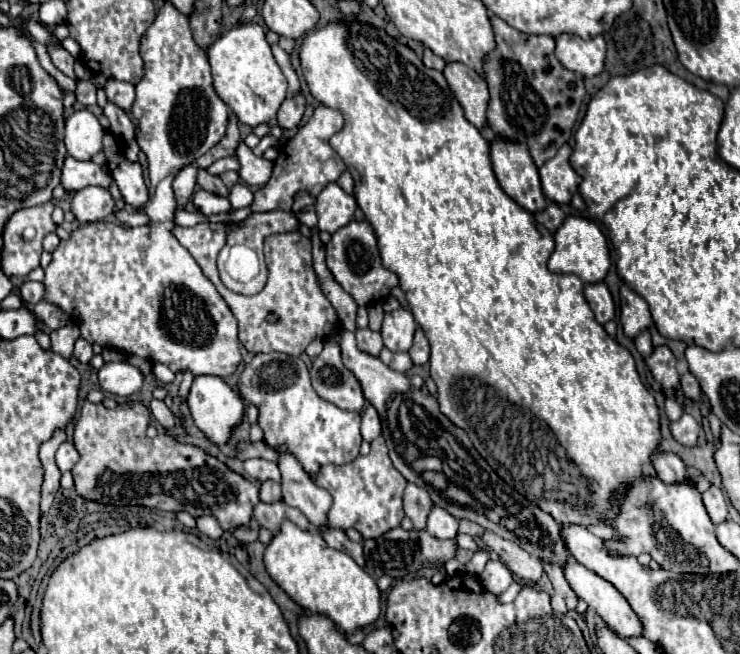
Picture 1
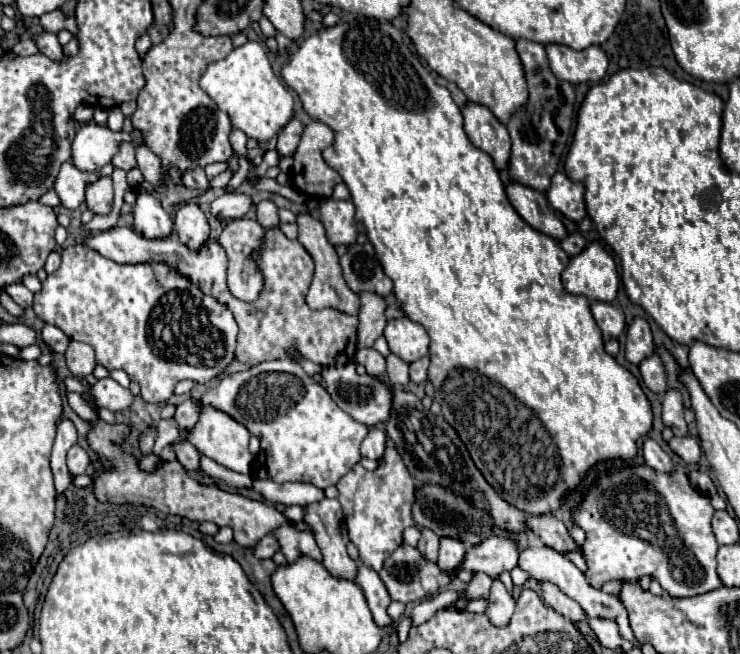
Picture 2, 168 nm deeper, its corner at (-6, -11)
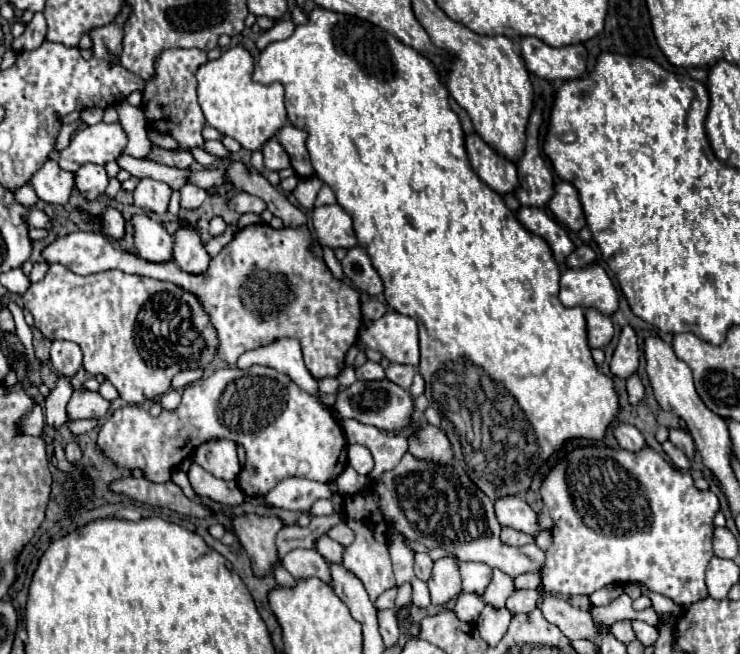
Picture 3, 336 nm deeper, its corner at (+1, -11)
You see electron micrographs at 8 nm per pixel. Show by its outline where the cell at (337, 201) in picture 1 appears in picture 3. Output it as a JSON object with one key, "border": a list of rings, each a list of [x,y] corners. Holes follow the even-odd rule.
{"border":[[[339,203],[315,207],[313,227],[315,227],[315,237],[321,247],[351,249],[357,245],[351,217]]]}

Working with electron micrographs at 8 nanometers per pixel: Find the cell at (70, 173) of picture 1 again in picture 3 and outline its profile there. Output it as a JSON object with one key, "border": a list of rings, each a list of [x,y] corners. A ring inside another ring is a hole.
{"border":[[[49,159],[31,179],[31,185],[39,199],[53,205],[65,205],[75,187],[75,175],[63,171],[55,159]]]}

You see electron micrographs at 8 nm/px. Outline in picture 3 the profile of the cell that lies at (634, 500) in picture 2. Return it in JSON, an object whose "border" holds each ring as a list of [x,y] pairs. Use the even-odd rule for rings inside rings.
{"border":[[[577,447],[551,469],[541,485],[541,497],[555,523],[551,531],[553,543],[545,551],[545,591],[591,595],[611,583],[639,581],[681,607],[707,595],[705,567],[713,557],[713,517],[719,511],[719,499],[711,491],[699,491],[689,473],[669,465],[651,447],[639,453],[609,447]]]}

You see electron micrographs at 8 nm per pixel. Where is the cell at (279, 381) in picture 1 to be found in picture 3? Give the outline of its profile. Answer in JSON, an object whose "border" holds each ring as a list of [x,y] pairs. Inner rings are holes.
{"border":[[[253,365],[249,369],[217,369],[199,383],[183,391],[183,401],[175,411],[151,417],[137,405],[117,409],[99,429],[99,449],[125,469],[143,469],[155,483],[169,481],[171,471],[193,455],[201,443],[211,439],[231,439],[245,447],[247,461],[237,479],[245,495],[267,495],[281,479],[307,477],[331,483],[347,467],[347,439],[333,409],[317,395],[297,387],[285,373],[271,367]]]}

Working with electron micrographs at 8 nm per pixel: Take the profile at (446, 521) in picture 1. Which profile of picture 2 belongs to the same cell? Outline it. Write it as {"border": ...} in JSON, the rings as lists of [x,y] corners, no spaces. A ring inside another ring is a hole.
{"border":[[[440,539],[440,557],[438,567],[446,573],[458,573],[466,555],[464,543],[456,543],[456,539]]]}

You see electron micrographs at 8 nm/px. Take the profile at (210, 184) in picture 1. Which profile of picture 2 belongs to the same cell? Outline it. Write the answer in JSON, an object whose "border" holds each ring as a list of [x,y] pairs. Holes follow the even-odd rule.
{"border":[[[202,167],[188,169],[182,179],[184,179],[184,185],[186,185],[188,189],[196,189],[196,191],[206,191],[206,189],[208,189],[208,179],[206,179]]]}

